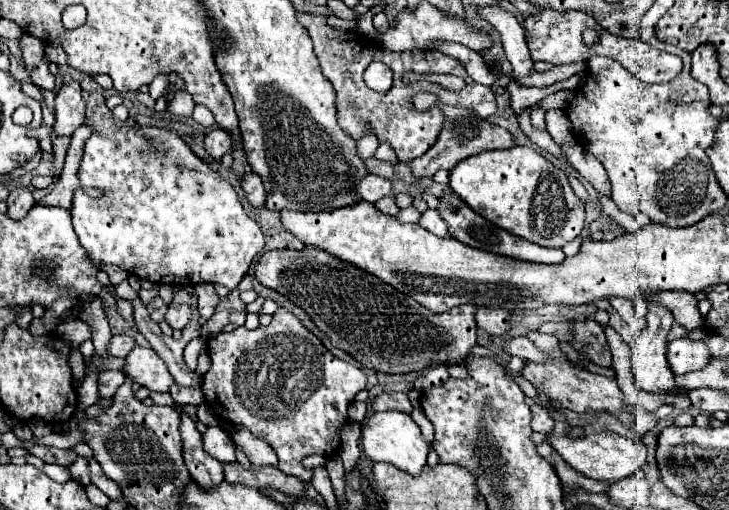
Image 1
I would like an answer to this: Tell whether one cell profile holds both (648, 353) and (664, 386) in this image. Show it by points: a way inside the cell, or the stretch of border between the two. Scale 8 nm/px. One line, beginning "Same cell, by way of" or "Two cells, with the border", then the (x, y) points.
Same cell, by way of (663, 383)

